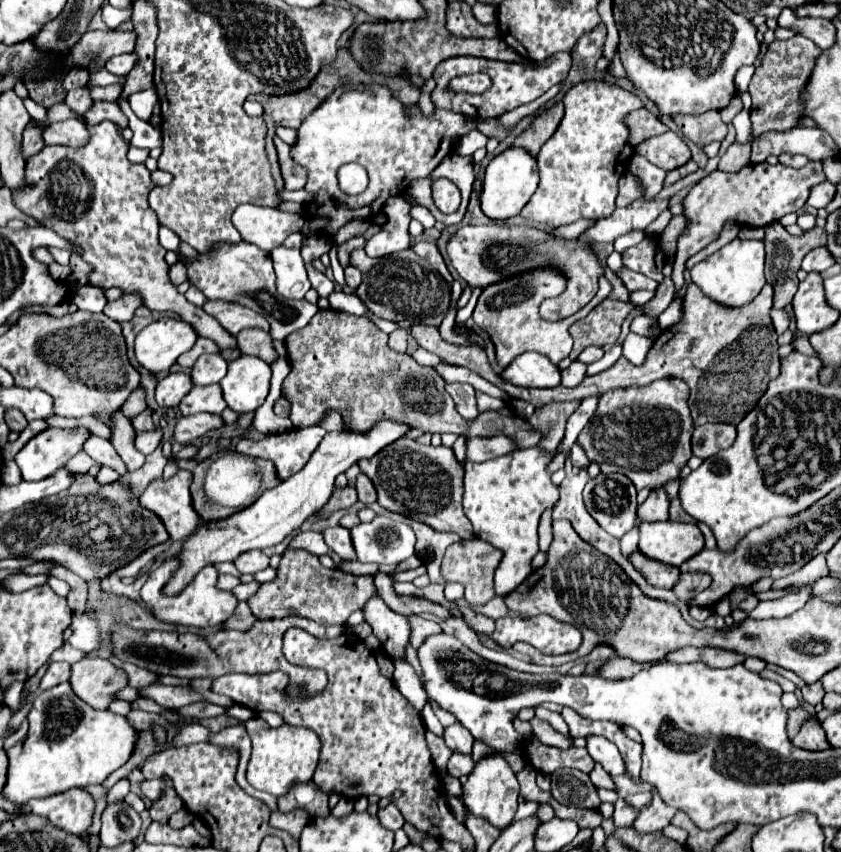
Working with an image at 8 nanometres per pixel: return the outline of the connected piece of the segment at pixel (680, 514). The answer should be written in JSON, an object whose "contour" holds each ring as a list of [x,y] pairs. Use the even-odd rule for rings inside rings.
{"contour":[[[674,497],[670,503],[670,519],[672,521],[682,521],[682,523],[696,523],[696,519],[692,519],[680,505],[680,499]]]}

